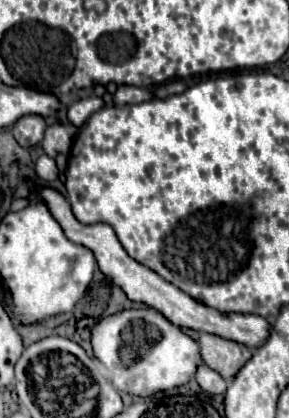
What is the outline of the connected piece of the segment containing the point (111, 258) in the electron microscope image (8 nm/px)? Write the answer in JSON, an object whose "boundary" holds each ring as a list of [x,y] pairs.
{"boundary":[[[24,179],[24,183],[30,189],[32,199],[46,201],[46,207],[50,209],[50,213],[54,215],[54,219],[60,223],[60,227],[64,229],[66,237],[70,241],[78,243],[78,245],[84,245],[86,249],[90,249],[94,253],[100,271],[104,275],[108,275],[118,287],[122,287],[124,293],[128,295],[128,299],[132,299],[136,303],[150,305],[150,307],[156,307],[166,319],[170,319],[178,327],[206,331],[206,333],[212,333],[212,335],[218,335],[218,337],[224,337],[224,339],[242,343],[242,345],[246,345],[250,349],[258,349],[258,345],[262,345],[262,341],[266,341],[266,333],[270,333],[268,319],[264,319],[260,315],[238,315],[238,313],[226,313],[226,315],[222,315],[220,311],[216,311],[216,309],[212,309],[208,305],[202,305],[202,303],[194,301],[190,295],[182,293],[176,285],[168,283],[166,279],[162,279],[158,273],[154,273],[146,265],[134,261],[124,251],[124,247],[120,245],[120,241],[118,241],[118,237],[116,237],[116,233],[114,233],[114,229],[110,225],[106,225],[106,223],[84,225],[84,223],[80,223],[74,217],[72,207],[70,207],[70,203],[66,201],[66,197],[62,193],[58,193],[52,187],[38,187],[32,179]]]}

